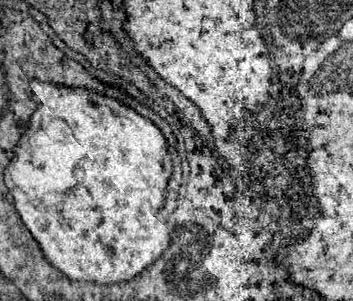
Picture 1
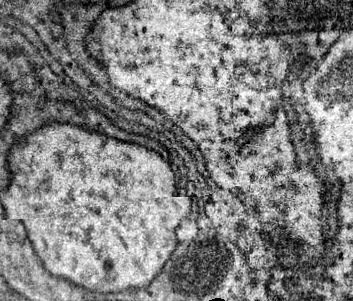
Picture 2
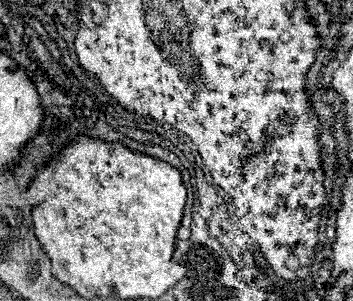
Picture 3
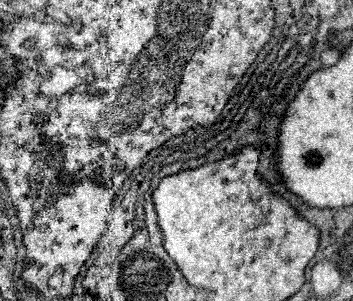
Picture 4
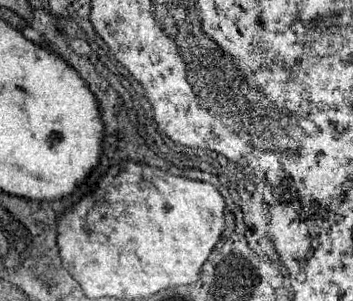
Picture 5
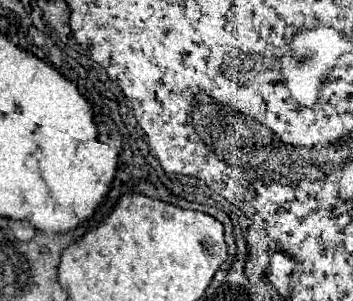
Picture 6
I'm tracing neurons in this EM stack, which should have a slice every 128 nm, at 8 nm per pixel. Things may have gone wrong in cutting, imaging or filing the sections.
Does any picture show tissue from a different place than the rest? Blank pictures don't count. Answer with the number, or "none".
none

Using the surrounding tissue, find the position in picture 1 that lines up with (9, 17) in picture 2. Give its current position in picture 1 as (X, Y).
(16, 3)

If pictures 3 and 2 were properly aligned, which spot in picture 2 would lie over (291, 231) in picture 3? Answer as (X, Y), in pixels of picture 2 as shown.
(303, 235)

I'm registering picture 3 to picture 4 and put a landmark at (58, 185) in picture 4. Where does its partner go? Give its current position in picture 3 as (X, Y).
(288, 191)

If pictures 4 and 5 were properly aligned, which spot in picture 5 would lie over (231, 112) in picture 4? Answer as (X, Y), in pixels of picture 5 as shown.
(134, 108)

